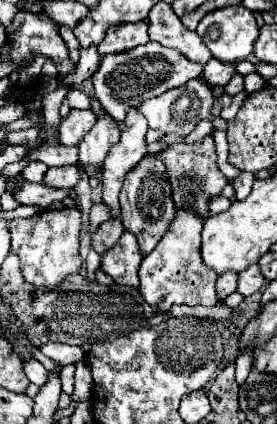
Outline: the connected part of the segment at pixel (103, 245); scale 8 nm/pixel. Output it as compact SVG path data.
M109 219L103 225L99 225L99 229L95 233L91 233L91 245L101 255L103 251L111 249L111 245L115 245L115 241L121 237L121 233L123 233L121 221Z

